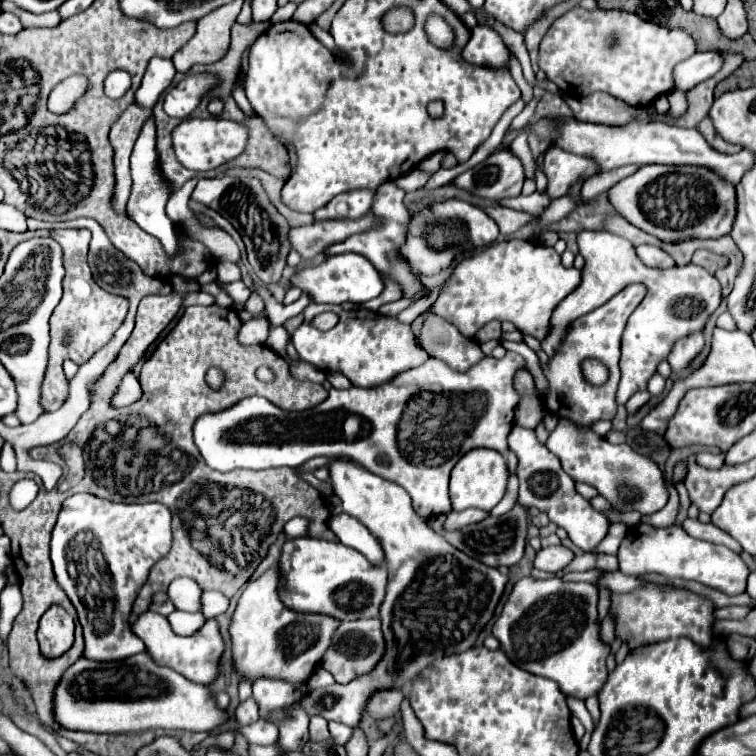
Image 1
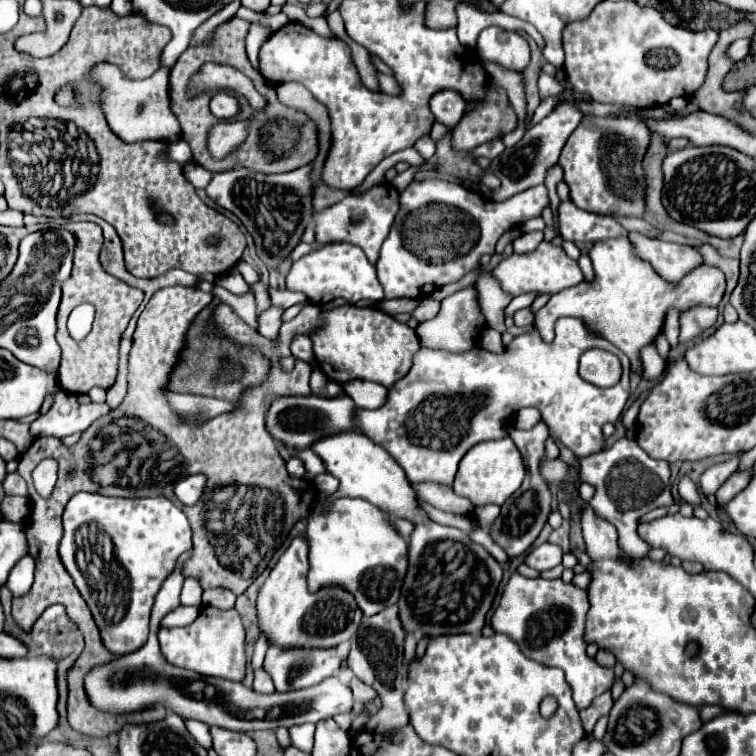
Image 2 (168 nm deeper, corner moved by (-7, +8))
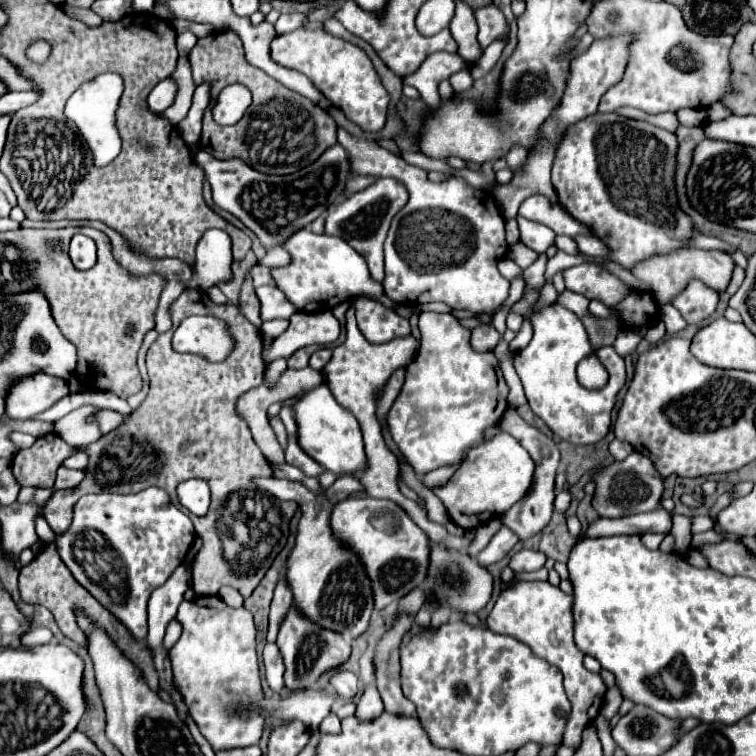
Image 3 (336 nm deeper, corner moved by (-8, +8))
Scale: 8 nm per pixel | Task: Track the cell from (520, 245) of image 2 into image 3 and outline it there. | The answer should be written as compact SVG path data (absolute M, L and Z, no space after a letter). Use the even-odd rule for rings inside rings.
M516 242L514 246L510 246L510 248L508 248L506 256L508 256L510 260L514 260L514 262L524 270L524 268L528 268L528 266L538 258L538 252L534 252L532 248L524 246L522 242Z

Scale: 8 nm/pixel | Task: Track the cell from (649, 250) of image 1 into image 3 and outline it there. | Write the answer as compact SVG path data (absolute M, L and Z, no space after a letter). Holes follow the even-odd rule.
M680 248L678 252L668 252L664 256L650 256L648 260L642 260L636 268L632 268L630 272L638 272L638 274L644 274L646 270L646 276L636 276L638 280L642 278L642 282L650 284L656 300L660 302L660 306L664 304L670 304L688 284L688 280L700 280L704 282L706 286L718 290L718 292L724 292L728 282L730 282L730 276L732 276L732 268L734 268L734 260L726 254L726 252L720 252L720 250L698 250L698 248Z

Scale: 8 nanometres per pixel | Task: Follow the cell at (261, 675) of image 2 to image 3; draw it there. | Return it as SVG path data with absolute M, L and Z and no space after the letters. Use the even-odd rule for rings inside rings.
M266 644L262 658L264 658L266 684L268 684L276 694L280 694L280 692L284 690L284 680L282 680L284 664L282 664L282 656L280 656L276 644Z

